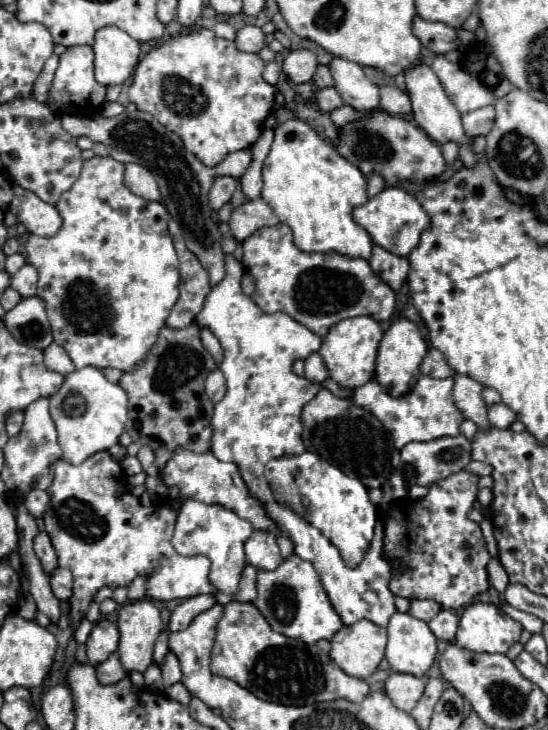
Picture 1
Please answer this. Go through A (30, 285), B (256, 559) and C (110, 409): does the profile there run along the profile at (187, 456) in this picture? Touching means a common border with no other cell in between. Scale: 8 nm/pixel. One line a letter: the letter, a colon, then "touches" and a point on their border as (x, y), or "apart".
A: apart
B: touches (276, 537)
C: apart

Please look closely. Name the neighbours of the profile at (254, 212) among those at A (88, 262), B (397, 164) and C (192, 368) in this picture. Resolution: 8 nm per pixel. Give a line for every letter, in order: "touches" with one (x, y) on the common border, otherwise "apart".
A: apart
B: apart
C: apart

